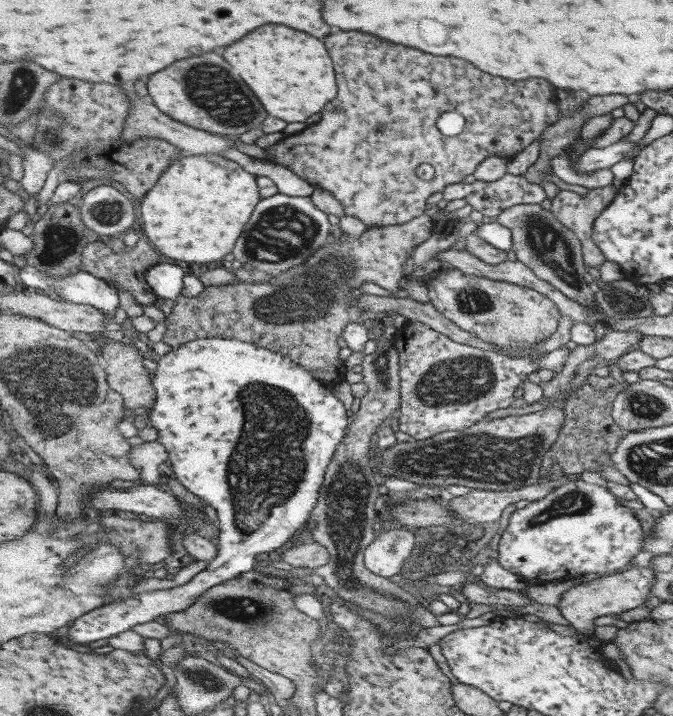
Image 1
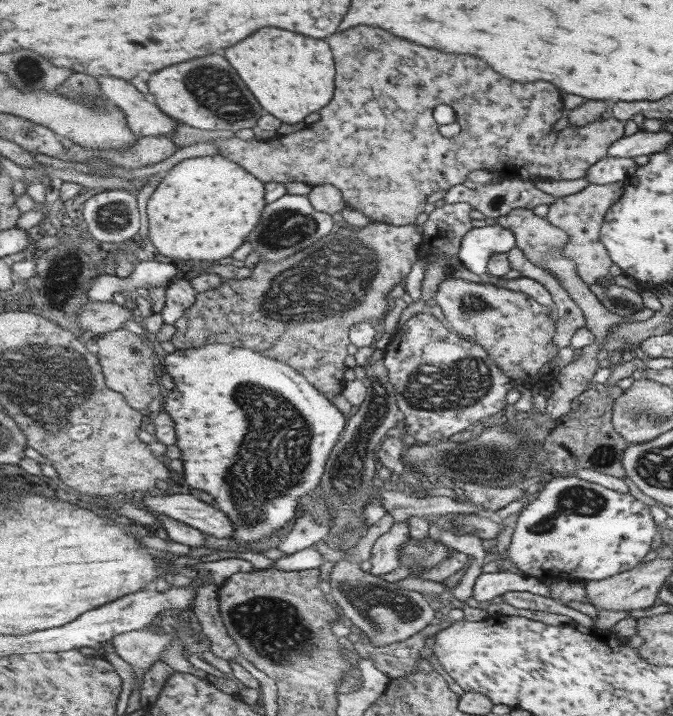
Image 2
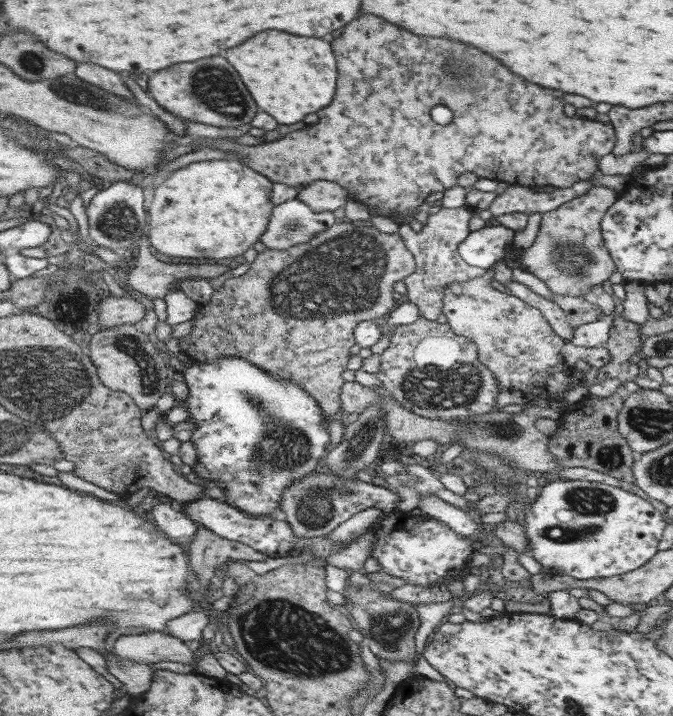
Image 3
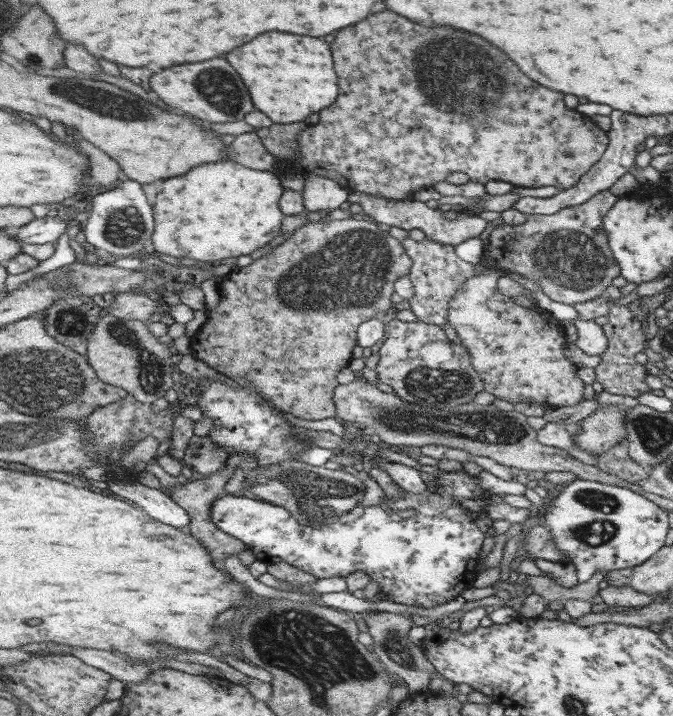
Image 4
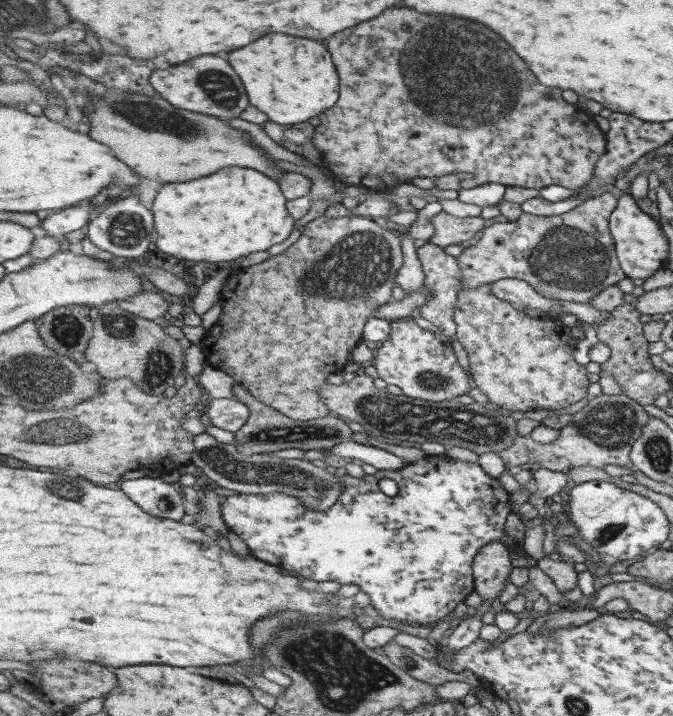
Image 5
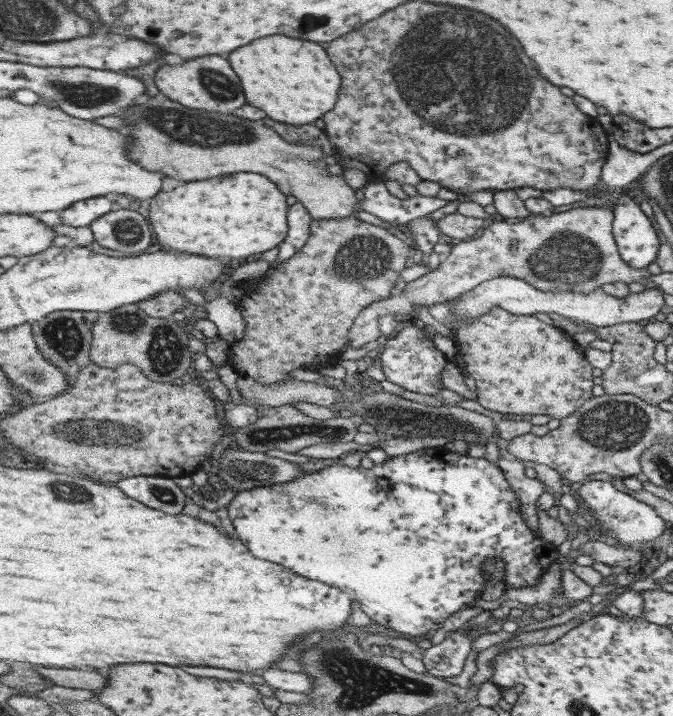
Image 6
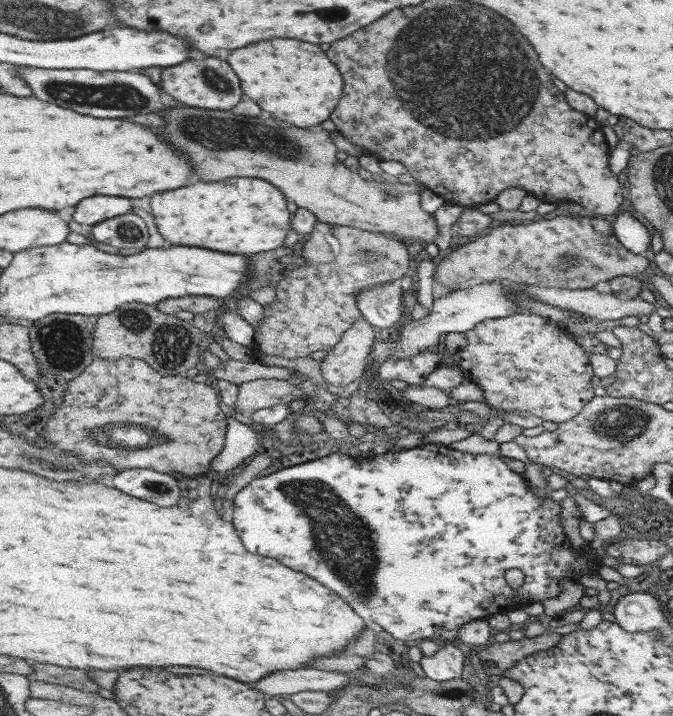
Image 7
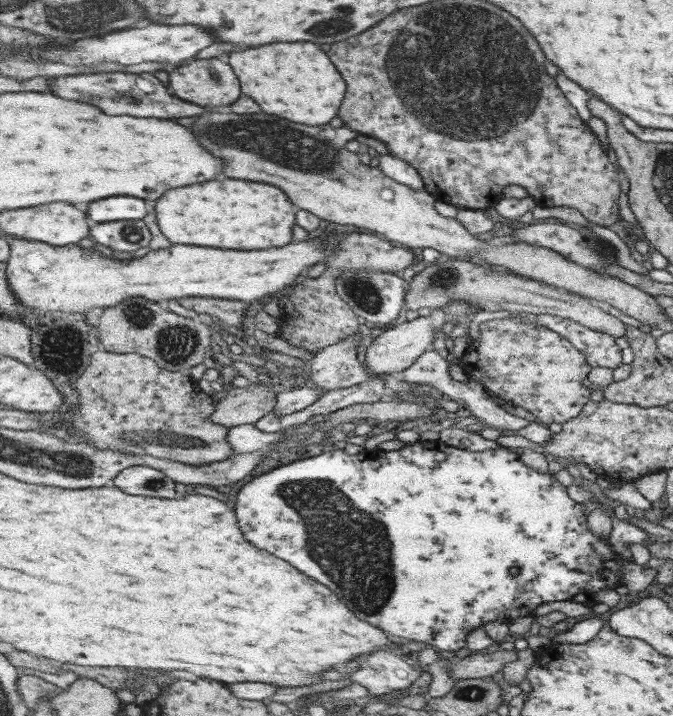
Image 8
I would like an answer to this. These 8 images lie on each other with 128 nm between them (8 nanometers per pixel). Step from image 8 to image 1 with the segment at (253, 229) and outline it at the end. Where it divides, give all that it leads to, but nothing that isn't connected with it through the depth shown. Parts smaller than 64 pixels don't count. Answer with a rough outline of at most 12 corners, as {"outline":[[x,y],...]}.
{"outline":[[222,154],[175,160],[140,204],[165,257],[233,252],[262,201]]}

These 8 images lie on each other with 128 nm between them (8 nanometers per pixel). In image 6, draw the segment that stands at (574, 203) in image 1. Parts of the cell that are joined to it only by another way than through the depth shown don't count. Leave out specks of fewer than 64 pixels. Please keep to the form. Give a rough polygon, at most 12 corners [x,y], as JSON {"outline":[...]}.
{"outline":[[611,206],[497,221],[453,246],[401,292],[369,305],[350,347],[380,317],[455,300],[513,276],[589,294],[646,282],[623,262]]}

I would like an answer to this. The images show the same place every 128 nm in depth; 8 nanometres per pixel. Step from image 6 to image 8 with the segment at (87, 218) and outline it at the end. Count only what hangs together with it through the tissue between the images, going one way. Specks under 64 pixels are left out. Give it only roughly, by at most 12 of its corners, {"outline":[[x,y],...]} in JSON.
{"outline":[[105,198],[87,210],[92,224],[143,220],[143,198]]}

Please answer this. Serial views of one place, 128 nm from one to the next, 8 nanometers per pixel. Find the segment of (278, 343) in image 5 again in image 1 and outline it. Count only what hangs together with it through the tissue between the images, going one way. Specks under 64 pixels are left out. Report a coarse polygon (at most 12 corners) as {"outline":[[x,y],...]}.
{"outline":[[436,230],[333,236],[269,281],[181,294],[173,330],[257,340],[323,383],[345,381],[339,338],[361,286],[400,295]]}

